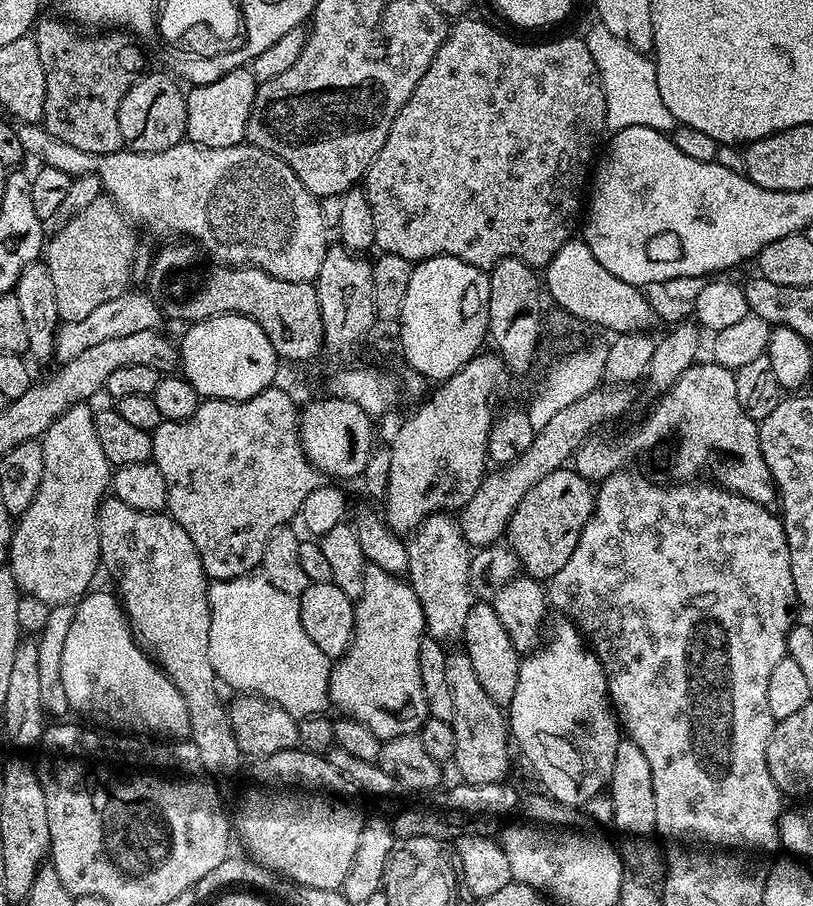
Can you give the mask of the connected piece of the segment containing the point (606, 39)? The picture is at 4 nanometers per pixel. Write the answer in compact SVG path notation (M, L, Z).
M593 24L588 33L583 33L582 39L590 50L590 58L594 58L594 66L598 66L602 90L606 94L607 131L615 134L630 126L646 126L650 130L671 133L677 123L670 110L666 110L666 102L662 102L655 63L645 53L622 42L622 38L610 34L604 24Z

